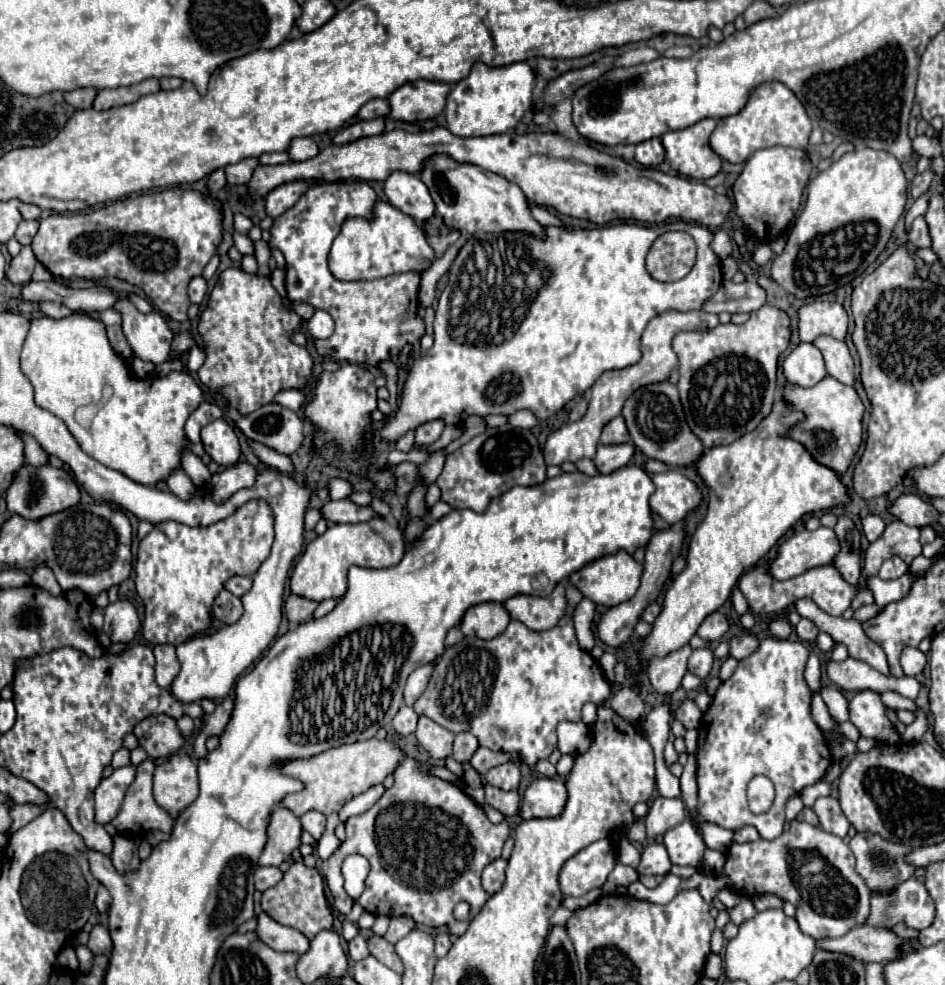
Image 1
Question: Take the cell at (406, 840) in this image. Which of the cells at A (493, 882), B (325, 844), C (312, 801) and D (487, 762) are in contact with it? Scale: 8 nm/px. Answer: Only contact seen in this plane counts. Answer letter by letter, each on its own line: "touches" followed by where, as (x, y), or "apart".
A: touches (481, 874)
B: touches (333, 852)
C: touches (398, 765)
D: apart

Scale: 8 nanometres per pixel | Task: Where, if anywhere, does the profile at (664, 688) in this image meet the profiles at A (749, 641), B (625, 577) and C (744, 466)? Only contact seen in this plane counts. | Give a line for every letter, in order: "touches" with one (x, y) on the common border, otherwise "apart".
A: apart
B: apart
C: touches (666, 655)

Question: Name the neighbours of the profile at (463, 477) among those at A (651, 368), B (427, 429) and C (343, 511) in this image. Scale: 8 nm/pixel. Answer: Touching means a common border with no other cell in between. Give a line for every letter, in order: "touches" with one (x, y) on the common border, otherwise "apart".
A: touches (543, 456)
B: apart
C: apart

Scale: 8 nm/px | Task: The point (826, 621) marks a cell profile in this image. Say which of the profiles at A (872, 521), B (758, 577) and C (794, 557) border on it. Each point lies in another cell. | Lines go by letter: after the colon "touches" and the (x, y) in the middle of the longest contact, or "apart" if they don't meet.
A: apart
B: touches (817, 605)
C: apart

